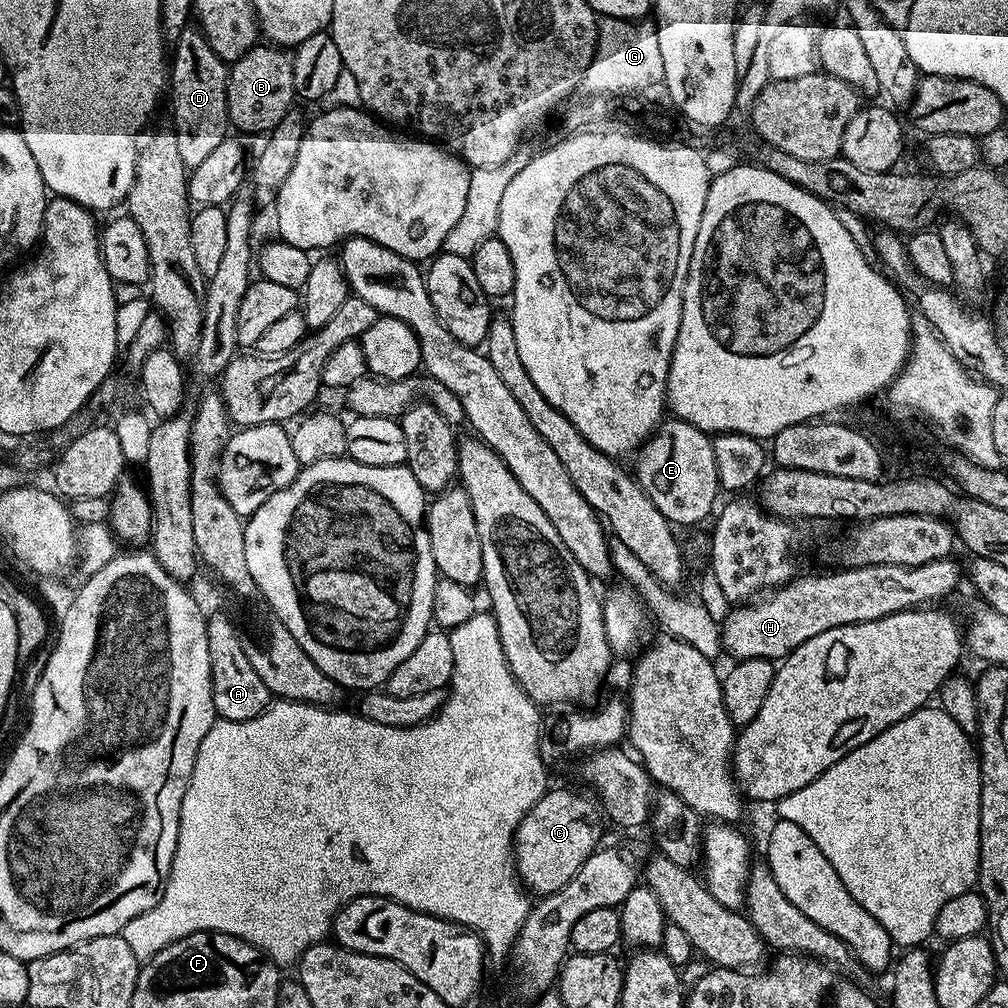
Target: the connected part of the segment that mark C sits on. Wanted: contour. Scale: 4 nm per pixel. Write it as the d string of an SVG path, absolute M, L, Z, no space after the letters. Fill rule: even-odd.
M556 788L545 792L544 797L522 818L514 837L514 863L517 877L525 889L538 892L541 897L554 891L574 878L579 867L601 843L600 818L602 808L591 795Z

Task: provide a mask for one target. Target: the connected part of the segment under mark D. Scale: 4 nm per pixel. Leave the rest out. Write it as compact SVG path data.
M189 26L182 30L182 34L174 41L170 52L170 96L172 92L172 121L171 127L178 138L178 151L182 153L182 162L189 170L197 168L212 151L222 142L229 139L230 125L228 122L228 107L226 106L226 86L228 85L229 65L225 64L210 46L199 27Z

